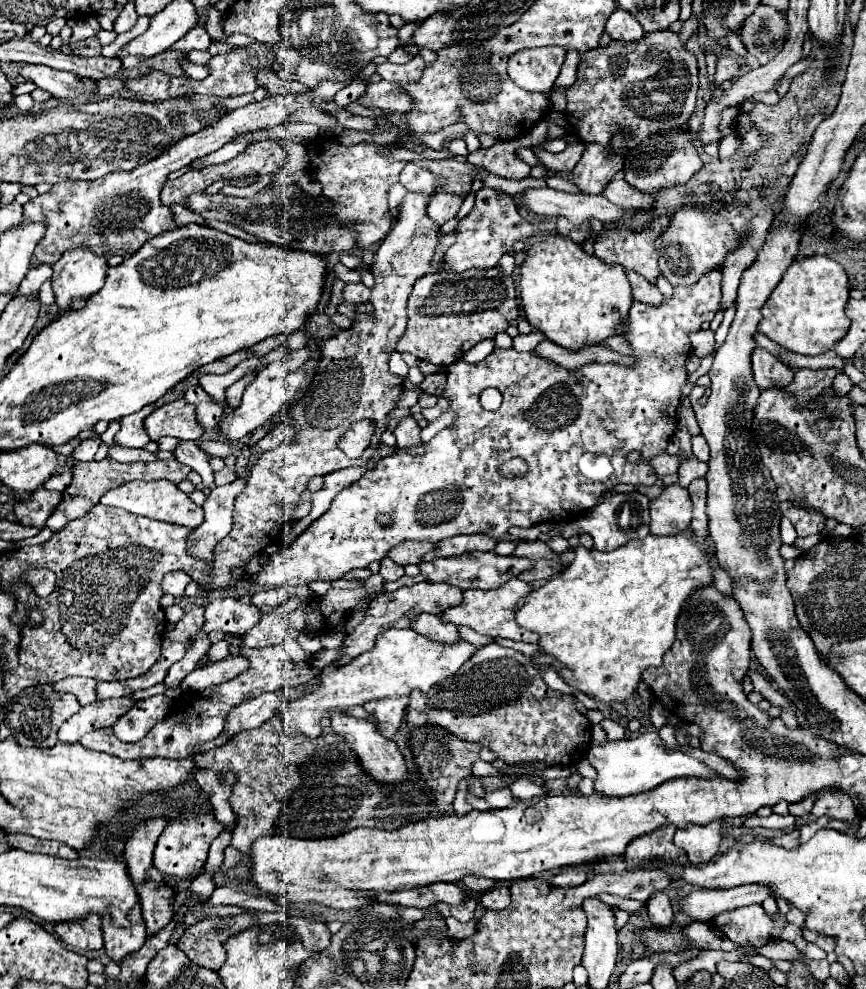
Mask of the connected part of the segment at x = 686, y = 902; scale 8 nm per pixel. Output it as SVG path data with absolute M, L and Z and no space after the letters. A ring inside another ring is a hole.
M755 884L731 890L695 890L679 900L679 908L691 920L709 922L725 910L733 910L755 902L761 904L769 896L771 892L767 892L767 888L755 888Z

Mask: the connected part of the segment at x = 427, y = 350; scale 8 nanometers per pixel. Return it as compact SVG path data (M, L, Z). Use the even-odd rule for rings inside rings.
M499 268L425 274L413 286L407 316L409 324L399 338L399 352L409 352L435 366L449 366L461 360L477 342L505 332L509 322L519 316L515 284L511 278L503 276Z

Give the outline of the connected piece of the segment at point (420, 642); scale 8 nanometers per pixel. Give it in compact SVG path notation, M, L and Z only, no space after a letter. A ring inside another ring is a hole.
M389 628L377 636L375 646L371 650L355 656L343 668L335 668L333 664L325 666L317 682L317 688L313 692L307 692L299 700L283 700L283 706L279 710L283 716L283 724L307 736L319 736L321 732L319 720L325 714L345 712L349 706L365 704L367 700L375 700L375 698L405 696L411 694L411 690L415 688L427 692L435 682L453 676L477 650L479 648L467 640L445 644L445 642L429 640L427 636L421 636L411 628L403 628L403 630Z

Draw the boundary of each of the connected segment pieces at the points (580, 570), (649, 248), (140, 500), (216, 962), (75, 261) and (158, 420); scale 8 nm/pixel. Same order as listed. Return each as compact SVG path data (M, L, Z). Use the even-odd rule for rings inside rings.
M693 530L671 536L649 534L643 540L629 540L613 552L579 546L575 548L575 560L569 568L521 600L515 614L517 624L537 632L541 636L541 650L573 670L573 688L589 696L593 694L605 704L621 702L635 692L643 670L659 666L663 654L673 646L675 624L687 598L699 588L713 586L715 566L703 550L707 546L713 546L711 538L707 536L701 544Z
M667 214L655 216L653 220L649 220L649 224L641 226L637 230L629 230L629 226L623 224L623 222L605 224L605 228L595 236L595 242L593 242L595 256L599 256L601 260L607 260L607 264L621 264L625 270L639 272L649 282L655 282L655 278L659 276L659 266L657 266L657 256L655 256L653 242L655 242L655 236L659 236L659 232L667 224L669 224L669 216Z
M135 480L135 482L127 482L123 486L107 490L101 496L101 504L123 508L127 512L133 512L133 514L139 514L139 516L145 516L145 518L171 522L171 524L181 524L181 526L187 526L187 528L197 528L203 522L203 508L197 506L195 502L191 502L189 496L185 492L181 492L177 488L177 484L173 484L169 480L155 480L155 482Z
M243 912L237 916L205 916L201 918L197 924L193 924L187 934L183 934L177 942L179 948L183 948L183 952L187 952L187 956L205 966L205 968L213 968L219 970L223 966L223 962L227 960L227 952L221 952L223 942L241 932L247 930L251 926L257 924L257 916L253 916L251 912Z
M79 246L63 252L63 256L53 264L53 292L59 310L69 306L81 306L81 302L99 292L105 284L107 258L95 254L91 248Z
M185 398L173 400L145 418L145 430L151 440L163 436L175 436L179 440L197 440L203 434L195 420L195 406L185 402Z

